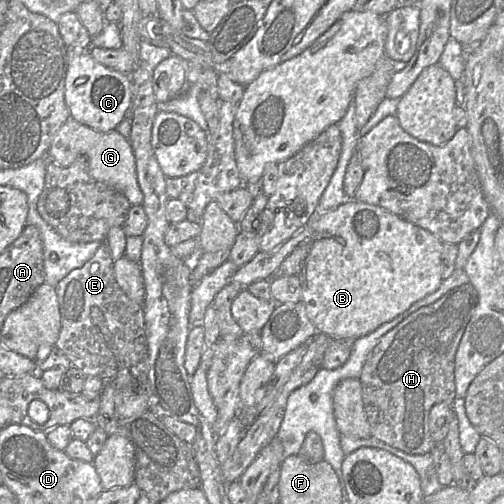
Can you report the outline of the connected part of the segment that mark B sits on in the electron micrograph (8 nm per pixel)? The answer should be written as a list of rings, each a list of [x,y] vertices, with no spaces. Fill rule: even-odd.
[[[352,198],[347,199],[337,208],[322,214],[317,221],[315,230],[303,244],[306,245],[306,258],[299,273],[301,302],[305,305],[307,315],[315,325],[317,332],[327,334],[334,339],[358,339],[375,331],[382,324],[404,313],[415,302],[434,293],[443,281],[441,262],[443,242],[437,236],[380,206],[359,202]]]

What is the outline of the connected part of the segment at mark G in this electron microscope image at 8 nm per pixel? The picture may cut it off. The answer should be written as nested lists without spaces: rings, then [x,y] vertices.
[[[69,117],[55,134],[47,156],[48,160],[60,167],[69,167],[77,158],[83,157],[92,178],[121,192],[131,206],[141,205],[143,202],[131,143],[116,129],[108,132],[97,131]]]

